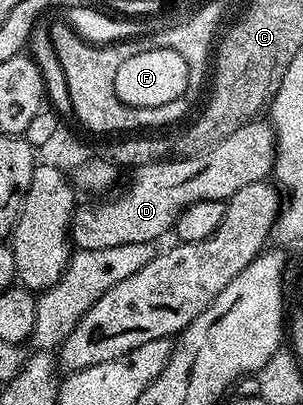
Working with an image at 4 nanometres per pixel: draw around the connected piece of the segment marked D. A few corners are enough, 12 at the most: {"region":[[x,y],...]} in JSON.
{"region":[[258,118],[199,156],[134,167],[118,196],[73,210],[87,250],[153,244],[187,206],[272,173]]}

